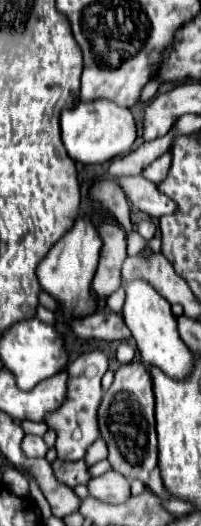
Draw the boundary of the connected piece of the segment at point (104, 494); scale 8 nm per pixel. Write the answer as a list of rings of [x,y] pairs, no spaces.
[[[106,472],[88,482],[88,492],[100,502],[122,504],[130,498],[130,482],[124,476],[118,476],[118,472]]]

